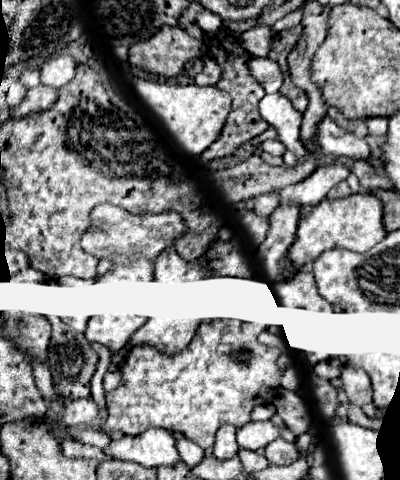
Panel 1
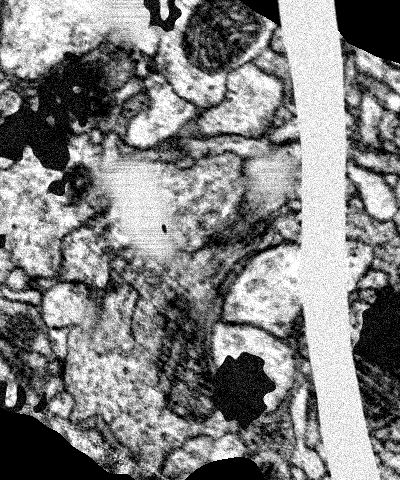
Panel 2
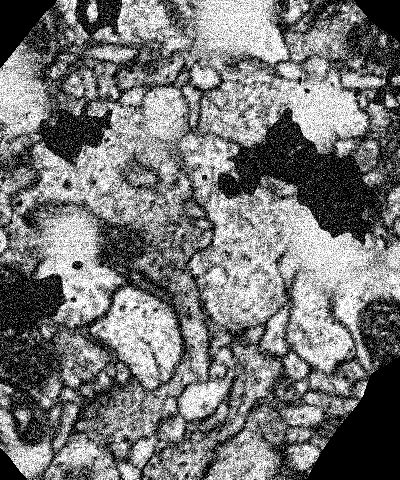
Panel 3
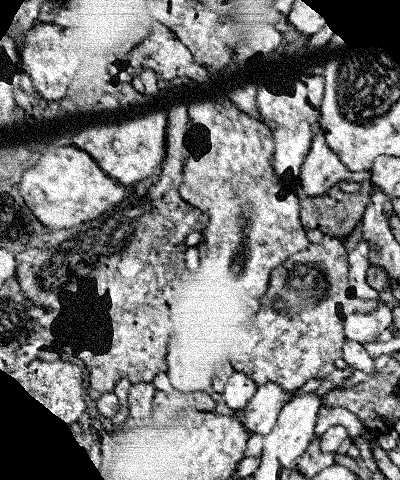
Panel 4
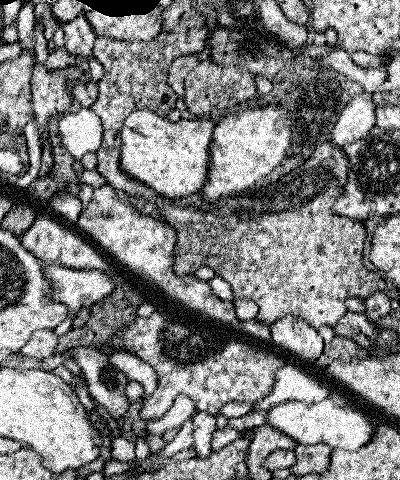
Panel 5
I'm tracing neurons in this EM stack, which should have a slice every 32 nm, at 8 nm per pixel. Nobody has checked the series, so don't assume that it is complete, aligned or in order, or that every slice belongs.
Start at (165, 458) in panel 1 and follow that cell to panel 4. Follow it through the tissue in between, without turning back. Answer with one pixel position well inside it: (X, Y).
(292, 434)

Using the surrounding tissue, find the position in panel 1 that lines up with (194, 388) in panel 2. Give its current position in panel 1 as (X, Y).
(103, 128)

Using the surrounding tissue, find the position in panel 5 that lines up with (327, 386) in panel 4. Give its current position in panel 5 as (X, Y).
(246, 421)

